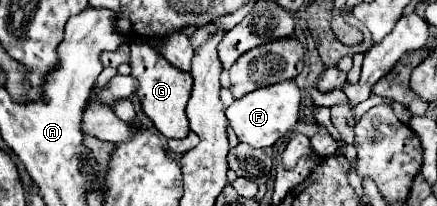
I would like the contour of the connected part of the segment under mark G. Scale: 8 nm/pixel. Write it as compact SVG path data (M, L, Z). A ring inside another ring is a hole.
M132 41L130 49L132 49L132 55L130 55L132 73L130 75L134 79L138 79L138 83L140 83L140 89L138 89L136 95L140 97L144 113L152 119L154 127L166 139L170 139L168 141L168 149L172 153L180 153L182 155L182 153L190 151L192 147L198 145L198 135L194 135L194 131L190 131L188 119L186 119L186 111L184 111L186 103L190 99L190 93L192 93L192 75L186 73L186 71L176 69L174 65L170 65L152 45L148 45L144 41Z

